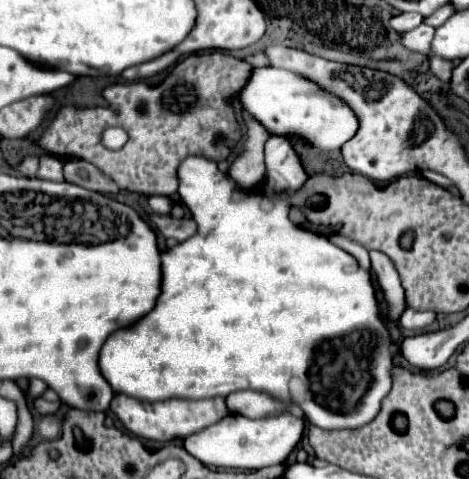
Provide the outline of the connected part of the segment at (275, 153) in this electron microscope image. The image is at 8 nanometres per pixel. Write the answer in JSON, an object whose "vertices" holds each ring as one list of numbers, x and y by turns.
{"vertices":[[269,137,265,145,265,191,299,189,307,179,289,139]]}

